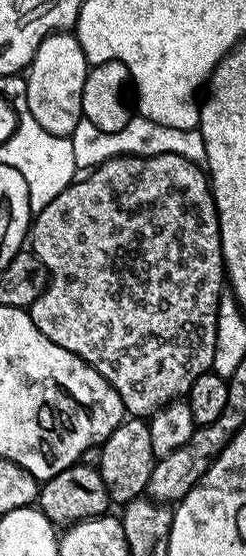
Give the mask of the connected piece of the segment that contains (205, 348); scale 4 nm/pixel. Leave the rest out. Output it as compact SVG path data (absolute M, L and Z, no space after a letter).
M172 153L117 155L114 159L104 161L89 173L75 178L70 187L64 189L60 197L56 197L56 201L48 201L37 208L28 232L28 247L36 257L40 257L40 261L46 266L46 272L50 275L44 293L40 293L40 297L36 297L36 301L28 308L36 329L40 329L40 333L44 333L48 341L56 341L60 349L68 349L68 353L76 353L76 357L92 365L92 369L96 369L96 373L100 373L100 377L104 377L104 381L108 381L108 385L112 385L112 389L120 393L120 401L131 416L153 415L165 403L185 396L190 390L192 381L196 381L196 377L213 368L218 302L224 294L224 264L218 210L214 207L214 195L210 192L207 172L199 164Z

